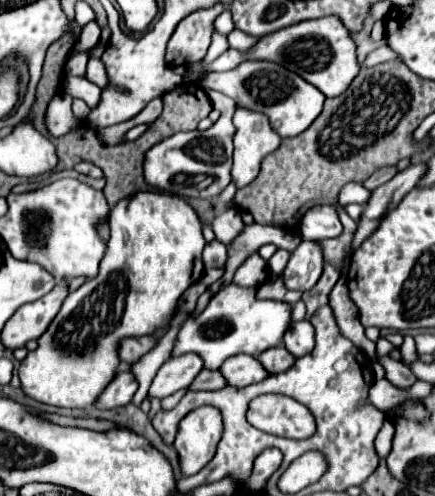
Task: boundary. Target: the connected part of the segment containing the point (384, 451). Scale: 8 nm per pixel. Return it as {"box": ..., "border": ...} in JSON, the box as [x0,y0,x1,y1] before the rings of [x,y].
{"box":[374,420,395,458],"border":[[[384,420],[383,426],[378,433],[374,445],[380,458],[387,457],[390,453],[390,442],[394,437],[395,427],[390,420]]]}

